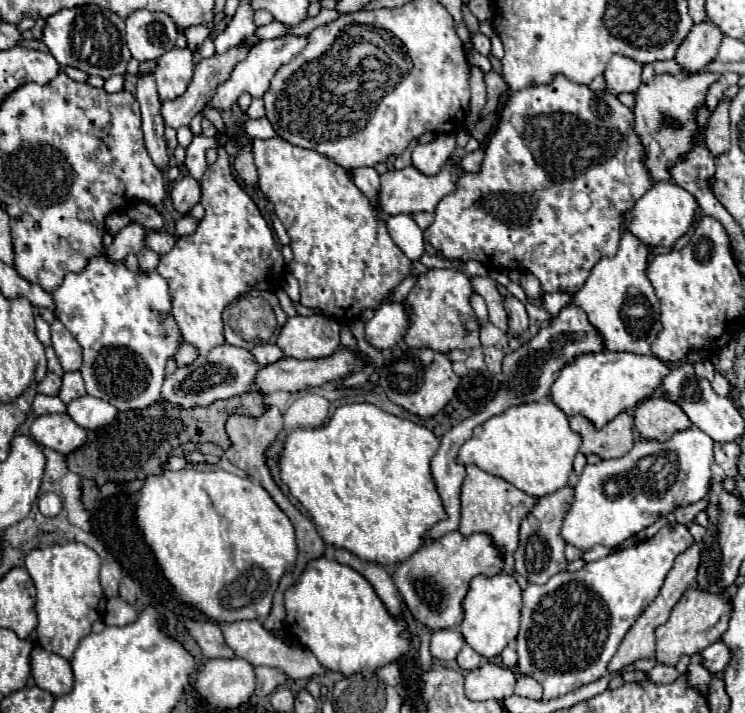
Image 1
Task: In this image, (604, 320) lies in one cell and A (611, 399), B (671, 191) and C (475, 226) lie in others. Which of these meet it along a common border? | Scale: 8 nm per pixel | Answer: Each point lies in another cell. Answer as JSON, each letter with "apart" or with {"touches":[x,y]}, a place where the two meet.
{"A":{"touches":[628,352]},"B":{"touches":[635,236]},"C":{"touches":[597,263]}}

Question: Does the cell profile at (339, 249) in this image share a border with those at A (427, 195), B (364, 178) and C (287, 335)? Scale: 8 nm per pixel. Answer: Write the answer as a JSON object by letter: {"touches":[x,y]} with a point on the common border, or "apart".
{"A":{"touches":[379,211]},"B":{"touches":[360,190]},"C":{"touches":[332,318]}}

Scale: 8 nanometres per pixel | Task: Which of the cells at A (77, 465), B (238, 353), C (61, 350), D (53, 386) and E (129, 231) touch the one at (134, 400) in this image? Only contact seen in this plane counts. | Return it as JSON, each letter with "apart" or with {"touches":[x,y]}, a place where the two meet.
{"A":{"touches":[140,408]},"B":{"touches":[161,387]},"C":{"touches":[73,338]},"D":"apart","E":{"touches":[111,258]}}

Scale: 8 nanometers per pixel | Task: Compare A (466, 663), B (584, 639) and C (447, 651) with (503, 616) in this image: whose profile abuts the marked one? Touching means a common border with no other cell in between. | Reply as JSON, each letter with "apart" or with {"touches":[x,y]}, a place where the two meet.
{"A":{"touches":[475,651]},"B":{"touches":[520,617]},"C":{"touches":[461,637]}}

